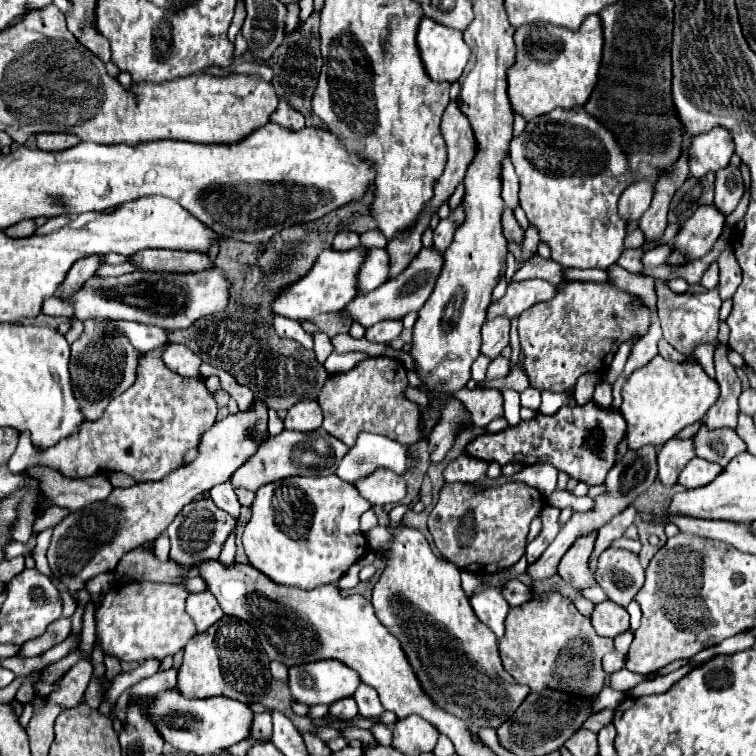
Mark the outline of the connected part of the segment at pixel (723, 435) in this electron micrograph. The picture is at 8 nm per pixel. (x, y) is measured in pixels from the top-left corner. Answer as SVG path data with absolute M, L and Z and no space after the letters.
M702 423L700 429L692 435L692 441L694 441L698 457L716 461L722 467L726 467L732 457L736 457L738 453L746 449L744 441L736 435L734 429L722 427L716 431L708 431L706 423Z

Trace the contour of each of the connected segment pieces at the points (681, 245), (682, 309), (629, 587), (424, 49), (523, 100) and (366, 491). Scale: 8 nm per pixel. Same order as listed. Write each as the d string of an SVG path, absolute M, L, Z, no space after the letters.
M702 205L674 237L674 247L684 251L688 261L700 259L710 253L722 233L724 217L714 205Z
M656 281L656 293L658 293L658 317L662 323L664 339L682 355L690 355L696 345L710 343L718 345L719 311L722 299L718 295L718 289L712 291L690 291L690 293L672 293L664 281Z
M608 549L598 557L596 581L610 601L626 607L644 583L644 569L638 555L624 549Z
M422 17L416 39L430 79L456 81L462 75L470 49L464 43L460 31L448 29L428 17Z
M588 15L584 23L580 25L578 31L570 31L564 27L556 27L550 23L536 23L536 25L524 25L514 33L516 41L516 63L508 69L508 97L512 103L514 113L522 115L526 121L544 115L556 107L572 109L572 107L582 107L598 79L598 67L602 59L602 25L598 15Z
M372 471L364 479L354 483L358 493L368 499L372 505L386 505L386 503L400 503L406 495L406 483L394 471Z

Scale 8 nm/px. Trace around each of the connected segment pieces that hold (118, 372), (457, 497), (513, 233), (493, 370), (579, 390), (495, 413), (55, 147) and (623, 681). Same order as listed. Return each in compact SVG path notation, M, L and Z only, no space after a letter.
M84 321L86 329L78 341L72 343L72 357L70 357L70 377L72 377L72 389L74 397L80 405L80 411L86 419L94 421L98 419L108 403L126 391L136 381L136 365L140 353L128 343L122 333L110 331L102 333L94 321Z
M444 483L438 503L428 515L428 529L444 559L472 573L500 573L518 563L534 517L544 509L544 495L522 483L482 487L480 483Z
M504 207L504 213L502 213L502 229L504 229L504 237L508 241L514 241L514 243L524 241L524 229L516 221L514 211L508 211L508 207Z
M500 355L497 359L492 361L488 367L487 380L505 377L509 373L509 359Z
M584 373L578 379L578 383L574 387L576 403L586 403L586 401L592 399L592 391L594 391L594 385L596 385L598 379L600 379L600 373Z
M464 389L456 393L456 399L460 399L470 411L476 427L486 427L490 421L504 417L504 401L498 389Z
M38 133L36 139L38 139L38 149L42 151L62 151L80 143L80 139L70 133Z
M623 668L611 674L610 687L616 691L625 692L645 680L647 675L636 674Z

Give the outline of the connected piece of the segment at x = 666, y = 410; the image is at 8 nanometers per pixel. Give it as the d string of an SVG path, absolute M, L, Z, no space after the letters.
M656 355L652 363L634 371L622 387L620 413L624 415L628 429L626 441L630 449L640 449L642 445L662 445L672 439L680 429L702 421L706 411L718 401L720 387L710 379L702 365L696 361L668 361Z

